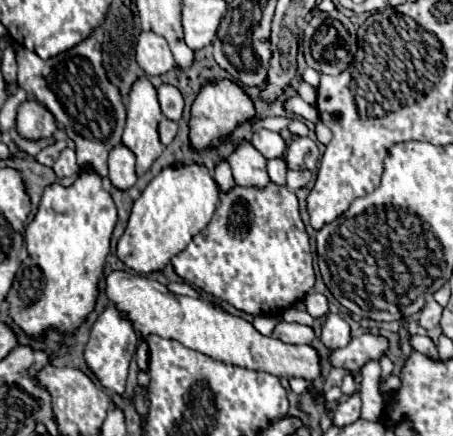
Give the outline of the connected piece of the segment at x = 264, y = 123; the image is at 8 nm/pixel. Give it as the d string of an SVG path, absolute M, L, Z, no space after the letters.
M268 117L264 120L253 120L251 122L252 131L257 129L266 128L275 132L280 132L286 129L291 119L289 117Z

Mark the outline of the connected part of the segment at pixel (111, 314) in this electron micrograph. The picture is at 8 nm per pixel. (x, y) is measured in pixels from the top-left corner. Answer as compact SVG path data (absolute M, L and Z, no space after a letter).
M111 305L107 307L95 321L93 329L91 329L91 335L89 335L89 341L85 345L85 351L83 351L83 357L85 357L85 363L87 367L95 373L95 377L99 379L99 383L121 395L125 391L125 379L127 379L127 369L129 369L129 361L137 349L137 333L131 325L131 321L123 319L121 313Z

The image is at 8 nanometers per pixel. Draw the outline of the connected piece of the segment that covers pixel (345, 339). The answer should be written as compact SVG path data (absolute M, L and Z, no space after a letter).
M329 313L325 317L323 329L321 329L321 341L325 343L325 347L329 349L339 349L345 347L351 341L351 329L347 325L347 321L343 321L339 315Z

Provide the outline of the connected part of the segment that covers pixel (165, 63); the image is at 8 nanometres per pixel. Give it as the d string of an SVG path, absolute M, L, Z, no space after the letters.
M143 31L137 39L135 59L147 75L163 75L175 67L173 53L161 35Z

